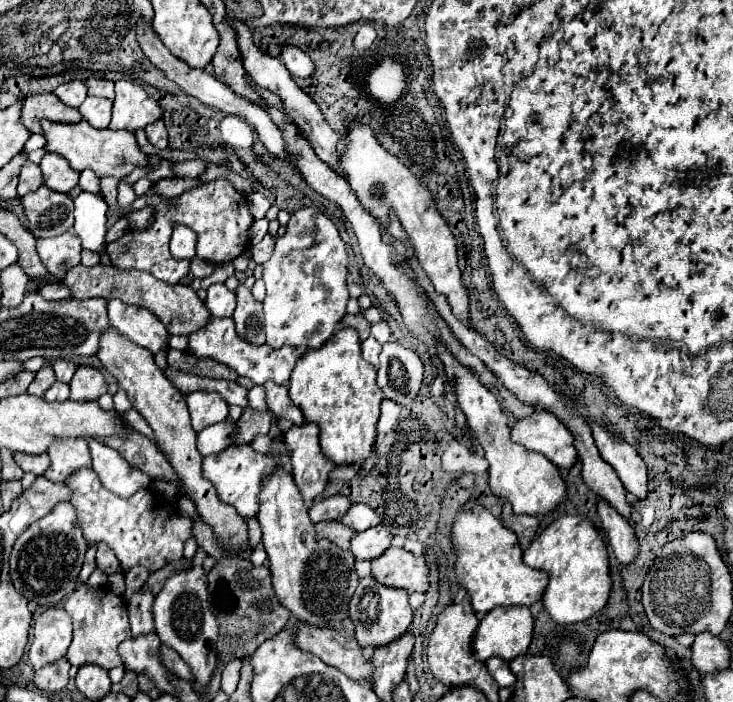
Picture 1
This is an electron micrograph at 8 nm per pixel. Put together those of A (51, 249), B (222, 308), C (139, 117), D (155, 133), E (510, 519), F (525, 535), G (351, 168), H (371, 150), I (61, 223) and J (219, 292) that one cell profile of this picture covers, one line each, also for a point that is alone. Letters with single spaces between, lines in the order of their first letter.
A
B J
C
D
E F
G H
I

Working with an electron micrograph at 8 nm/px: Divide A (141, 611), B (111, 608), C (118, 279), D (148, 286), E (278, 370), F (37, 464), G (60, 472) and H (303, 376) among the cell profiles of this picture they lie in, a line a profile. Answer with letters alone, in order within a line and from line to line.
A
B
C D
E
F
G
H

